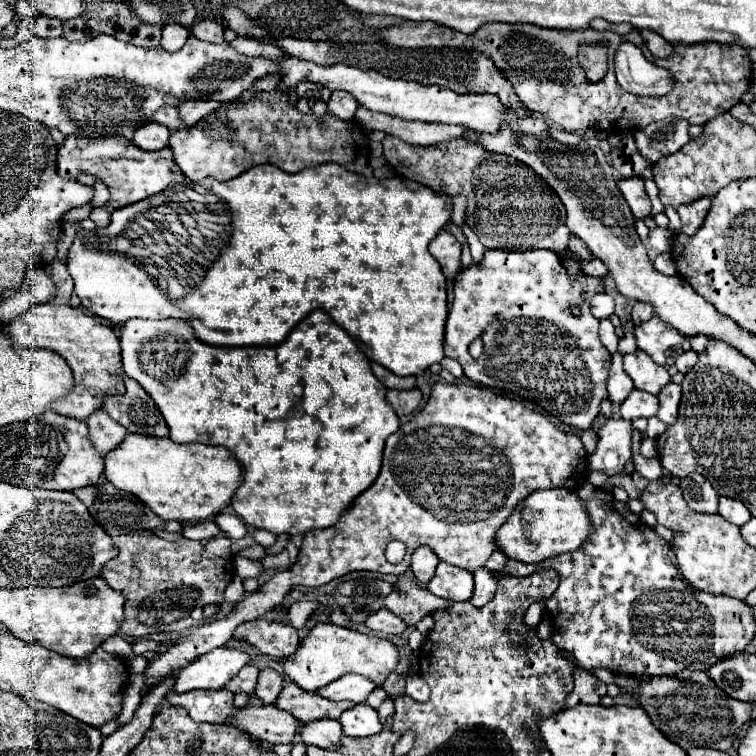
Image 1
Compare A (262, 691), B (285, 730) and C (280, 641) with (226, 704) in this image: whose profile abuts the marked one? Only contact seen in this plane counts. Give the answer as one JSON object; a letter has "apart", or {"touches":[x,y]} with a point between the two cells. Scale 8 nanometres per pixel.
{"A":"apart","B":{"touches":[230,715]},"C":"apart"}

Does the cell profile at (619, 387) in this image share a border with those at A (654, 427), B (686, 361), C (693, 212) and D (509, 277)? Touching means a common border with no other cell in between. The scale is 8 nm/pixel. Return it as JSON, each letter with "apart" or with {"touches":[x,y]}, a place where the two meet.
{"A":"apart","B":"apart","C":"apart","D":{"touches":[607,376]}}

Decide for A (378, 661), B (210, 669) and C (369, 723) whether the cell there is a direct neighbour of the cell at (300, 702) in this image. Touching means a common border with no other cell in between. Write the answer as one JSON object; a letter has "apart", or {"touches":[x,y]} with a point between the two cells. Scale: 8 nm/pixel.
{"A":{"touches":[300,686]},"B":"apart","C":{"touches":[345,710]}}

